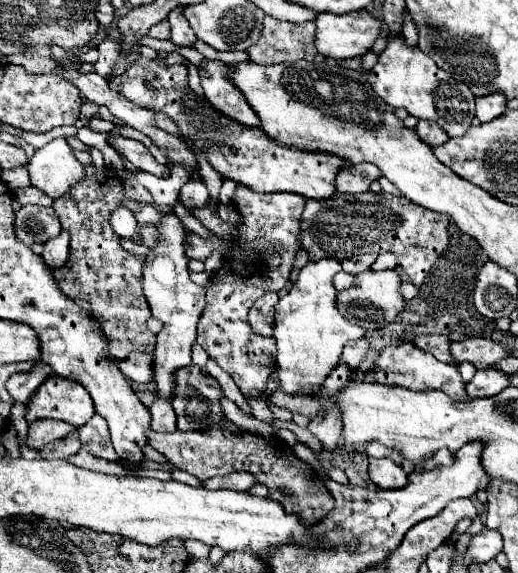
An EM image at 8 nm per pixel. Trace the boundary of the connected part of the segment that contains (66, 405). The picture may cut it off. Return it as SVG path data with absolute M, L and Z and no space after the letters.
M53 374L29 398L25 420L35 422L39 418L53 418L81 428L93 414L95 408L89 392L79 386L79 382Z

